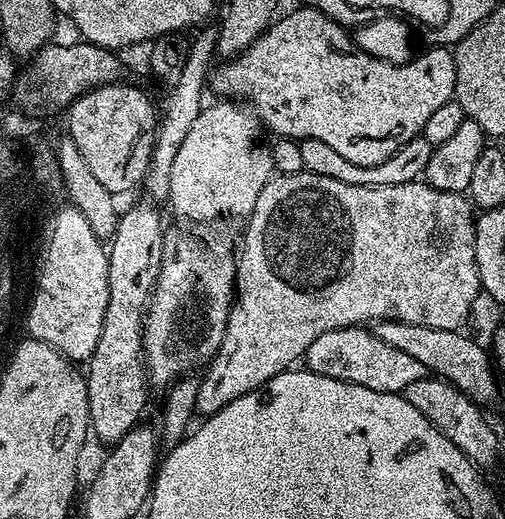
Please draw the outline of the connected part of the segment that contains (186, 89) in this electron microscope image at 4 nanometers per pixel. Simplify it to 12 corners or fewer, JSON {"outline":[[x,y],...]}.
{"outline":[[201,29],[171,87],[144,175],[149,199],[169,197],[171,169],[198,120],[217,57],[217,31]]}

